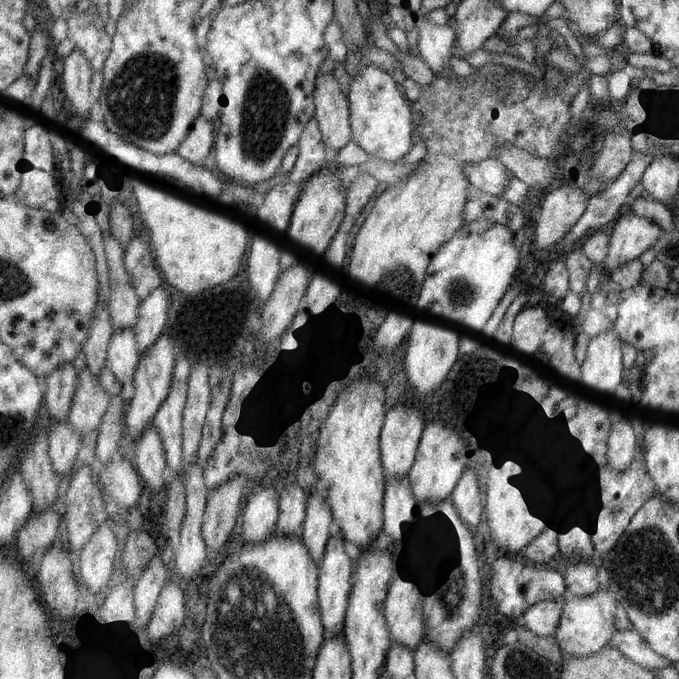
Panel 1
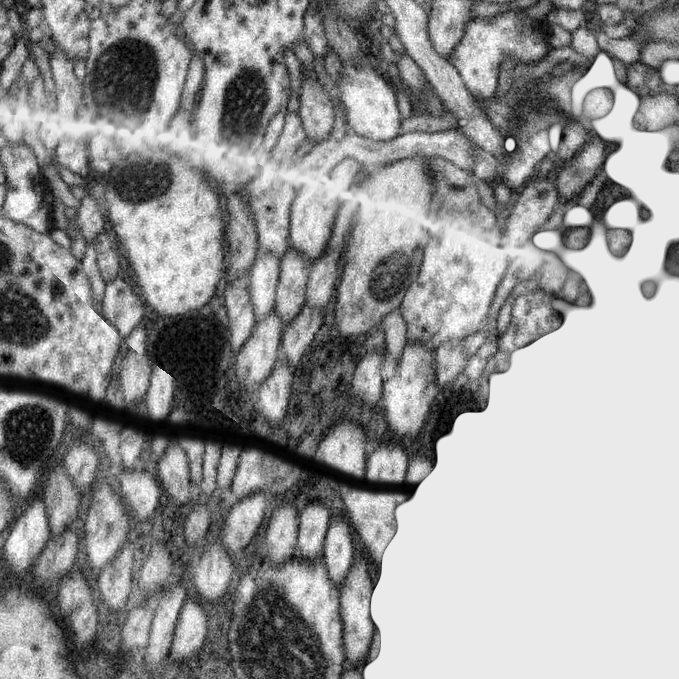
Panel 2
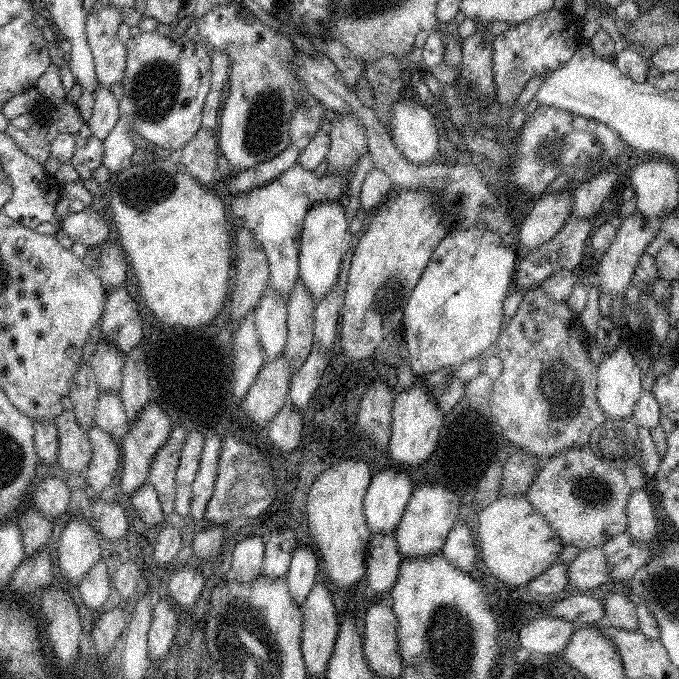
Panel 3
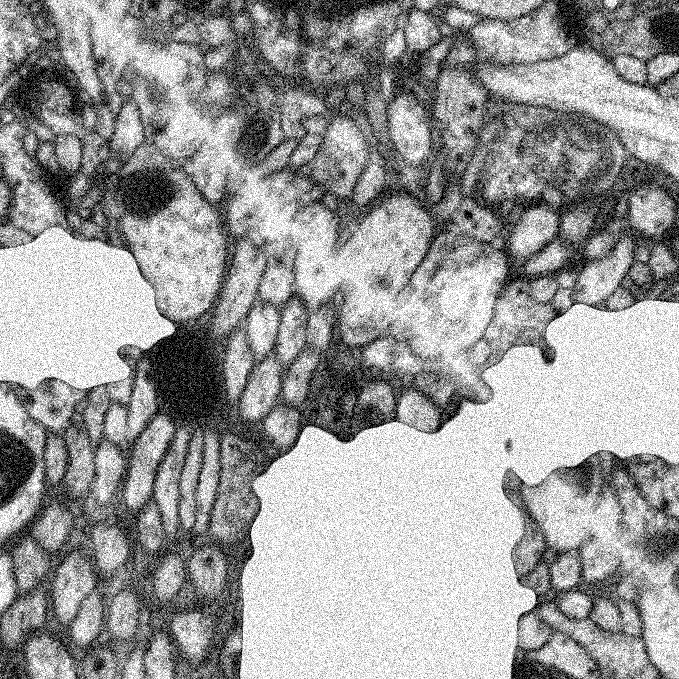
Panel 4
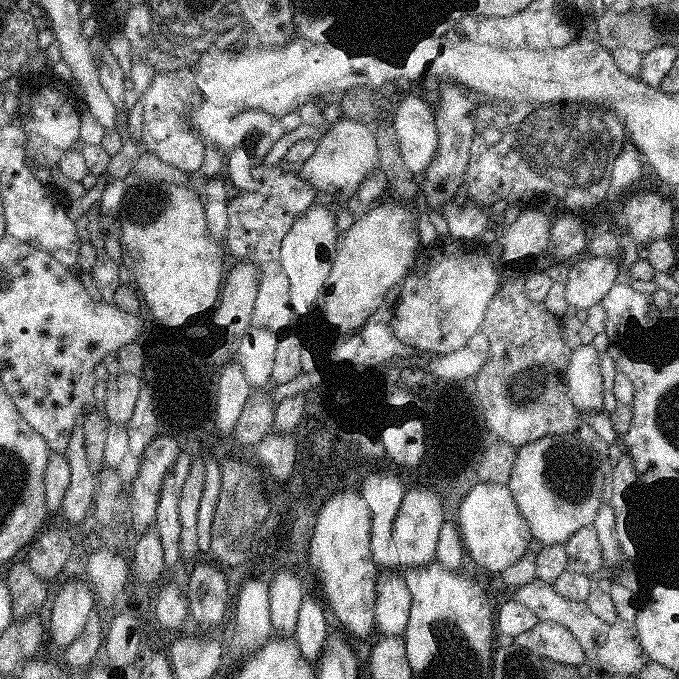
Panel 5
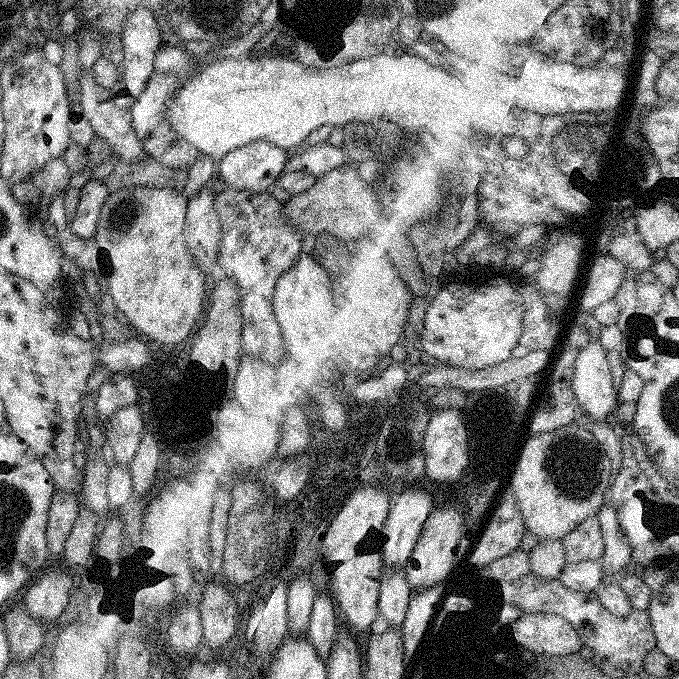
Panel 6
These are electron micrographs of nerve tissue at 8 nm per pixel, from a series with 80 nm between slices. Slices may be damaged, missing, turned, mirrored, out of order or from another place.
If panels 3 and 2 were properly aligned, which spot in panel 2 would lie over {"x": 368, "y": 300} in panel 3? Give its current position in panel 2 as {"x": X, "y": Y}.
{"x": 361, "y": 288}

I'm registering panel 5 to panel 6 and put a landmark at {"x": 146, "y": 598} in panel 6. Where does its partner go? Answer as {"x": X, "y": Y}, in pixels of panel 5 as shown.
{"x": 140, "y": 592}

